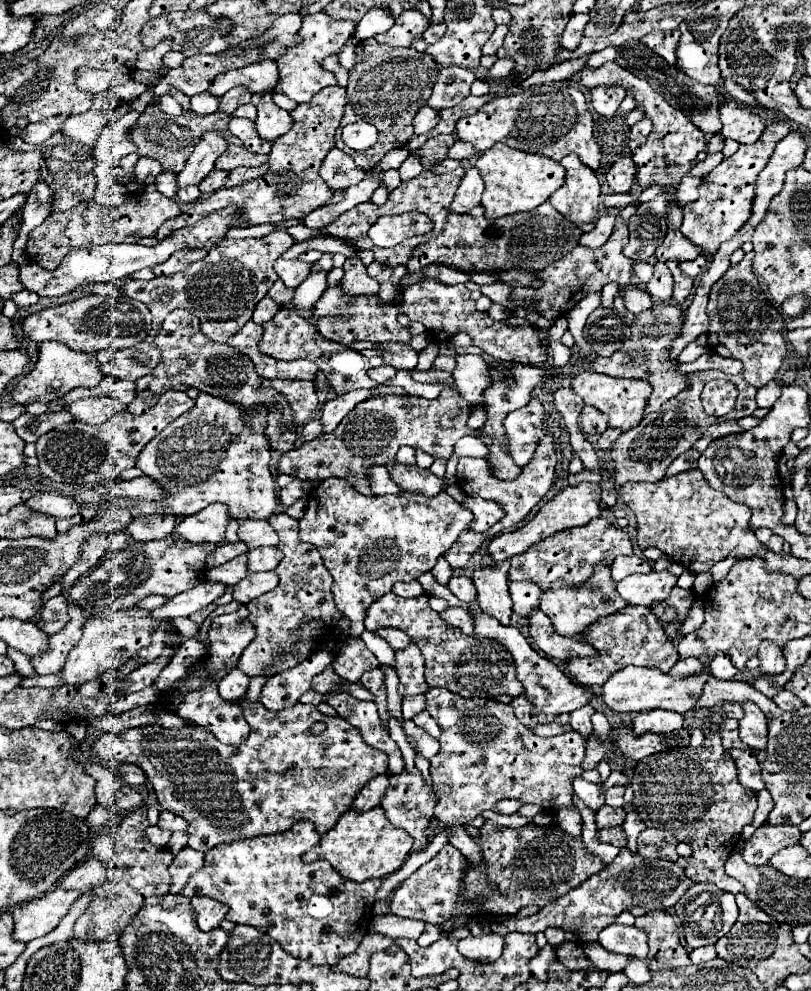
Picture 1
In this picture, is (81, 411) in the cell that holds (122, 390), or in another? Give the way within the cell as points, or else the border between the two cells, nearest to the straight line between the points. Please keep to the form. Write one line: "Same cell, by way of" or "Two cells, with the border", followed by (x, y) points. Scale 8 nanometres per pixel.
Two cells, with the border (64, 410), (66, 405), (72, 404), (72, 401), (99, 396), (113, 397), (127, 406)

